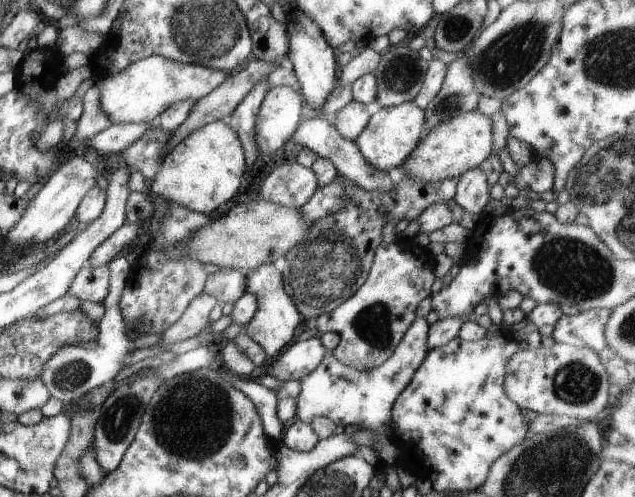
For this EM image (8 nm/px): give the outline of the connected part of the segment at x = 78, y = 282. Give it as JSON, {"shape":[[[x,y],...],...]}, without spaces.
{"shape":[[[86,263],[73,277],[67,293],[79,301],[102,302],[109,291],[109,269],[107,265],[89,267]]]}

